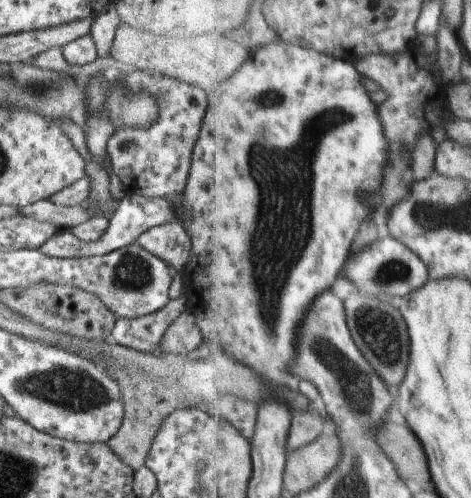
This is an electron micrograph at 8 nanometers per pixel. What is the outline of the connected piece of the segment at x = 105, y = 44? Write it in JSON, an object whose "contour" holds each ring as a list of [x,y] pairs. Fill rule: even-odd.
{"contour":[[[116,2],[101,10],[94,20],[90,27],[90,35],[96,46],[97,58],[109,58],[116,27],[121,21],[117,14]]]}

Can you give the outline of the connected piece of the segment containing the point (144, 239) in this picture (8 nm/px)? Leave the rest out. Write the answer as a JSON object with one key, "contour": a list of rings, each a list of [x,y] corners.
{"contour":[[[178,218],[144,231],[137,238],[137,243],[148,252],[162,257],[174,272],[182,273],[189,259],[191,240]]]}

